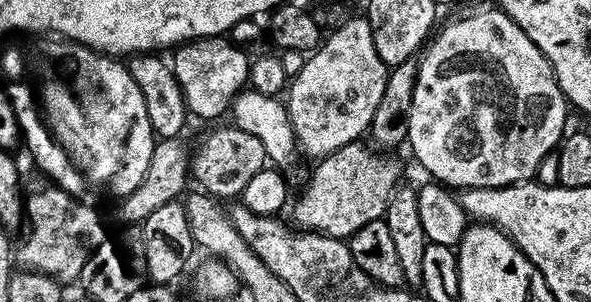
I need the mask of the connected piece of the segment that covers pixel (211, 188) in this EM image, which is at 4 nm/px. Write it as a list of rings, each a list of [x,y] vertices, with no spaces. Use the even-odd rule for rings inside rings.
[[[226,123],[222,129],[213,129],[191,153],[191,177],[198,181],[200,188],[214,199],[221,197],[240,198],[243,187],[259,171],[266,168],[267,158],[263,151],[263,143],[255,139],[248,131],[238,129],[232,123]]]

